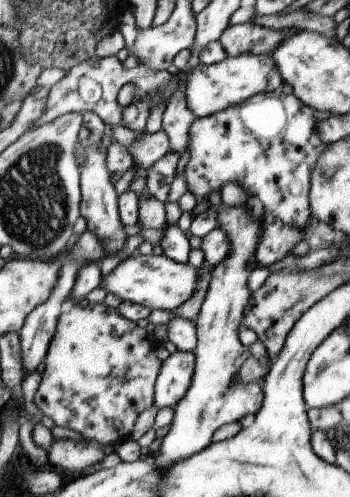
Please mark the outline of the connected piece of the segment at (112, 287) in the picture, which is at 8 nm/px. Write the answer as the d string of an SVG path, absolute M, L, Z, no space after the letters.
M136 251L120 262L108 276L104 276L101 283L106 293L120 297L123 302L138 304L151 310L174 311L192 298L198 280L200 280L198 270L189 264L167 258L165 253L142 255Z

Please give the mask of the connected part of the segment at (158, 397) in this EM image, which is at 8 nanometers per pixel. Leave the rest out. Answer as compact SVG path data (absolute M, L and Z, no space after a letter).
M175 352L162 361L155 383L155 406L174 408L188 392L195 369L193 352Z

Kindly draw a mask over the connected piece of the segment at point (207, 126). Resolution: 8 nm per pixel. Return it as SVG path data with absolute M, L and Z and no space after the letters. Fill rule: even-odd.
M282 87L274 92L266 94L256 94L250 100L246 100L238 106L227 108L222 112L210 115L208 117L196 117L192 126L190 126L188 135L188 148L190 148L190 160L185 167L186 184L188 192L192 192L197 200L209 199L212 192L216 192L228 184L236 182L244 186L246 193L253 194L262 202L264 212L261 217L263 226L263 238L256 247L256 260L259 265L272 266L290 252L295 252L296 245L302 242L305 230L308 224L308 218L311 216L309 192L310 192L310 174L316 166L318 156L326 150L327 144L324 144L318 136L316 124L319 120L314 118L314 109L310 106L304 106L296 96L284 94Z

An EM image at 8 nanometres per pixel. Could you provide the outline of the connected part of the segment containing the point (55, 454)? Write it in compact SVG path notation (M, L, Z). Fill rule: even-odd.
M72 440L55 441L47 452L48 467L58 470L72 470L80 473L84 468L101 462L105 457L102 445L94 443L75 442Z

